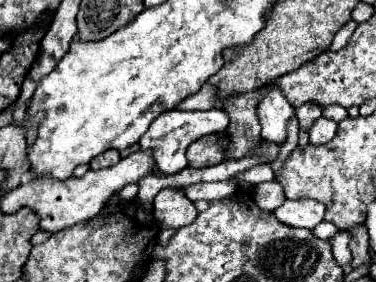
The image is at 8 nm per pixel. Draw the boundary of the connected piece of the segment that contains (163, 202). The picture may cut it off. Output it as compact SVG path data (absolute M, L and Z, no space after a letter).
M163 188L153 202L153 218L161 228L179 228L191 224L199 212L185 196L183 188Z

